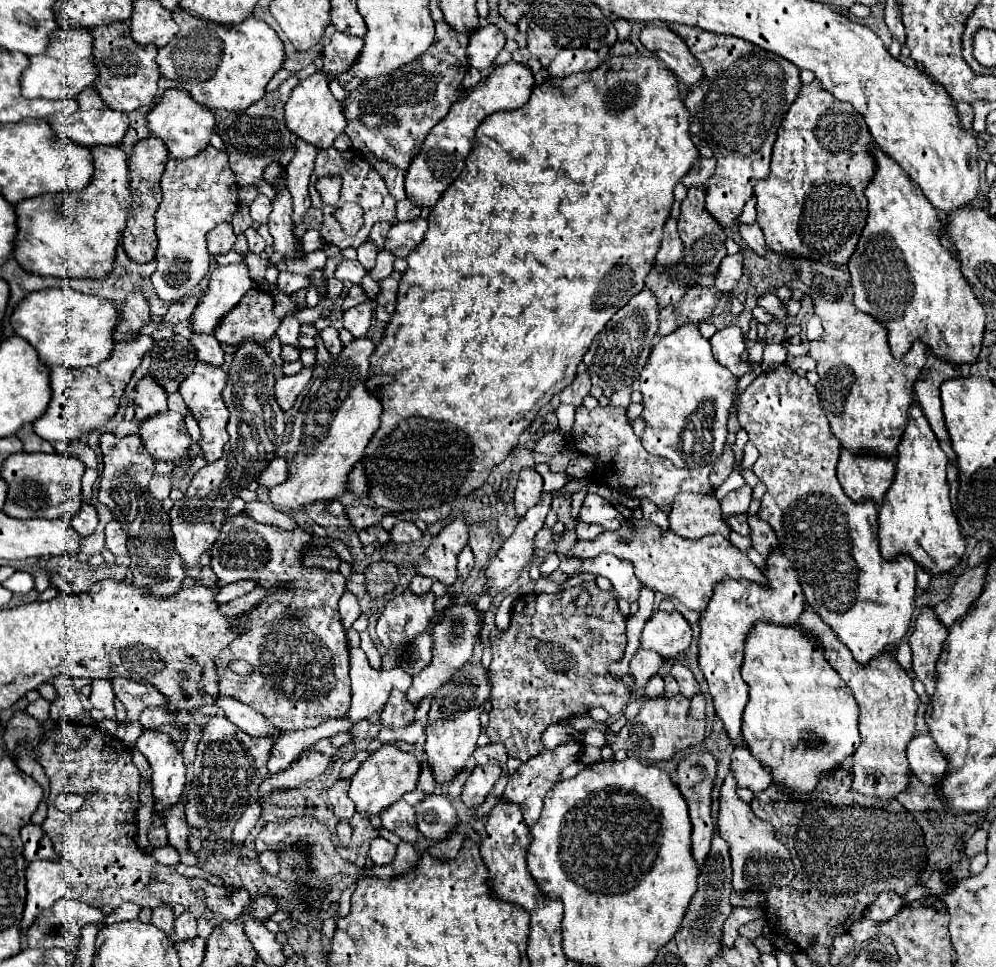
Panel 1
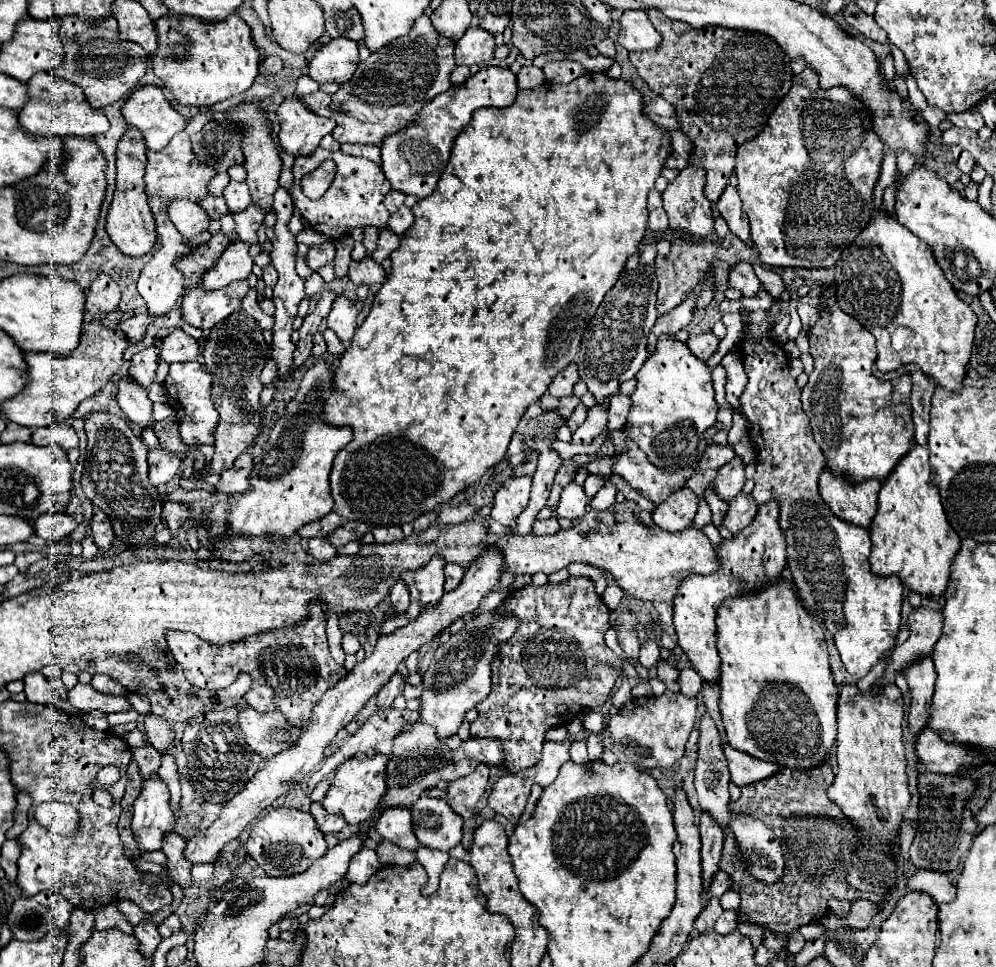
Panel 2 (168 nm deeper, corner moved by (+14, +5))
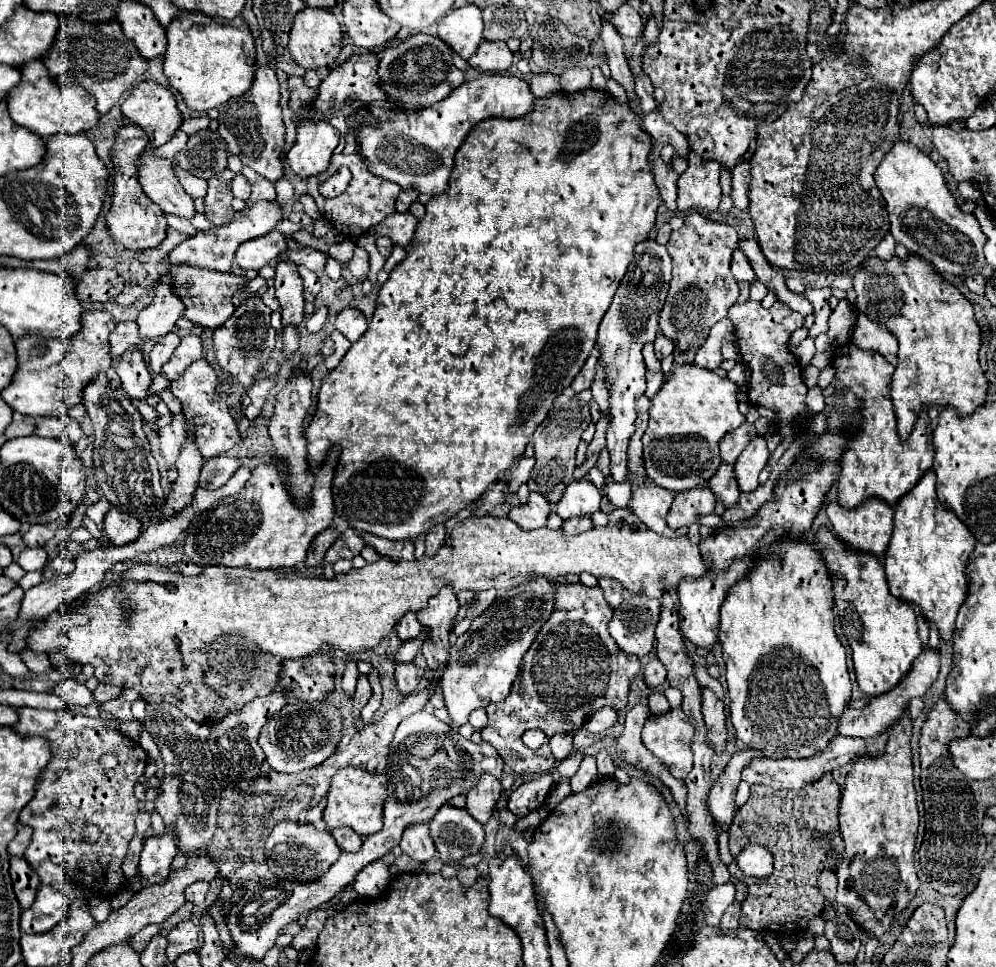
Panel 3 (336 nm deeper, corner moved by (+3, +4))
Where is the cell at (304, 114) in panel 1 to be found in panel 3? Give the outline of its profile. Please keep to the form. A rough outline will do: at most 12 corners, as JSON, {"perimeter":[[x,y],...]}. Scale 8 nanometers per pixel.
{"perimeter":[[302,121],[286,155],[302,179],[324,173],[340,133]]}

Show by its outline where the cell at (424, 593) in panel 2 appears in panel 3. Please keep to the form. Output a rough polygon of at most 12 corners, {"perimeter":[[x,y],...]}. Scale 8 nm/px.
{"perimeter":[[450,587],[418,613],[430,693],[448,667],[458,599]]}

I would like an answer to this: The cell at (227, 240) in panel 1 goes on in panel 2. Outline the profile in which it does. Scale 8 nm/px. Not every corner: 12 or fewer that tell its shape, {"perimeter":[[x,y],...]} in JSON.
{"perimeter":[[175,200],[169,218],[187,240],[209,228],[197,202]]}

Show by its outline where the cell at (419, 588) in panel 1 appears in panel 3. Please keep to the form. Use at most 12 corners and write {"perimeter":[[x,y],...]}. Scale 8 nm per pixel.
{"perimeter":[[406,613],[396,627],[400,641],[412,641],[422,631],[414,613]]}

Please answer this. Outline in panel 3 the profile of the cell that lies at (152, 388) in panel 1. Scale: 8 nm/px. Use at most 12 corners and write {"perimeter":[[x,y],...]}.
{"perimeter":[[176,331],[160,337],[150,351],[150,371],[160,373],[180,343]]}

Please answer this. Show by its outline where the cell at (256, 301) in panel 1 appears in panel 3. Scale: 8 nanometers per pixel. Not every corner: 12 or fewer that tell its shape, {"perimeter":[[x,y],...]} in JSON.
{"perimeter":[[170,265],[184,317],[216,329],[234,313],[242,277]]}

